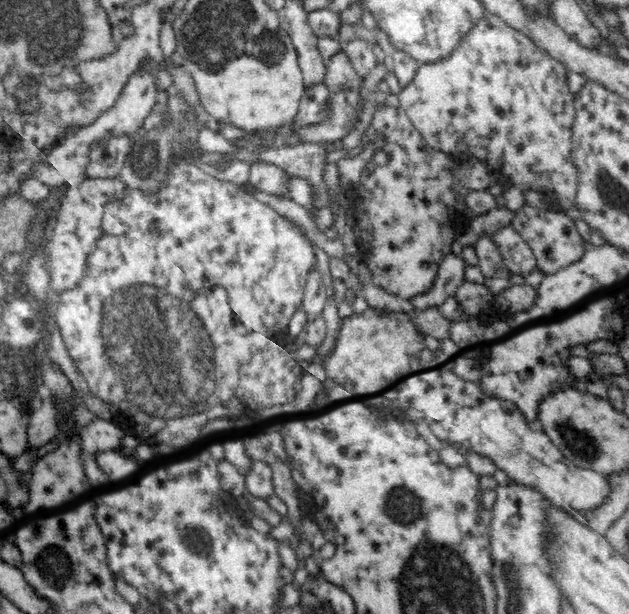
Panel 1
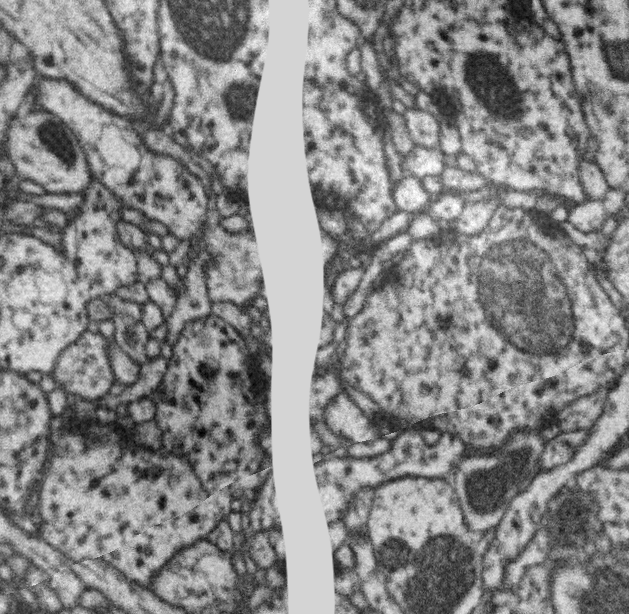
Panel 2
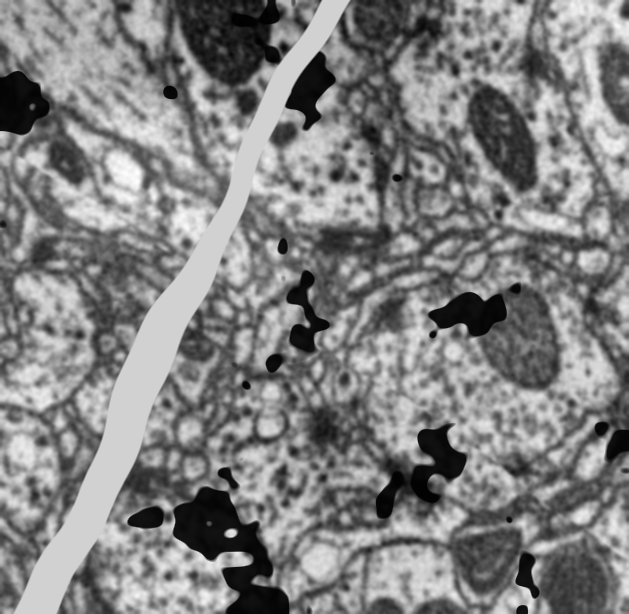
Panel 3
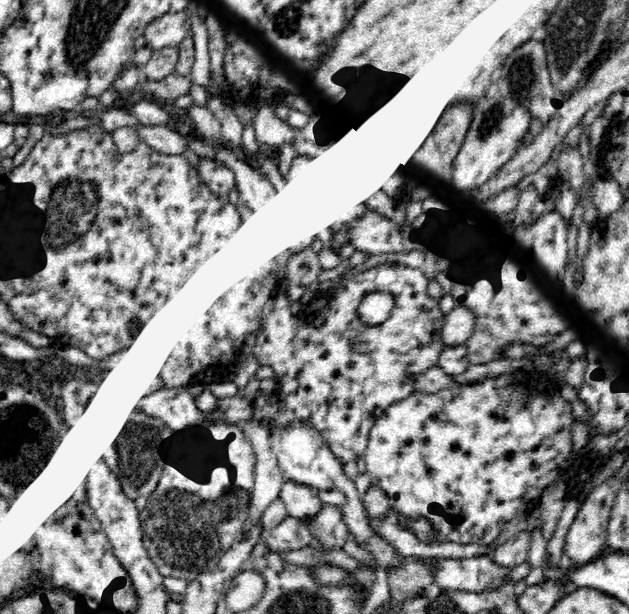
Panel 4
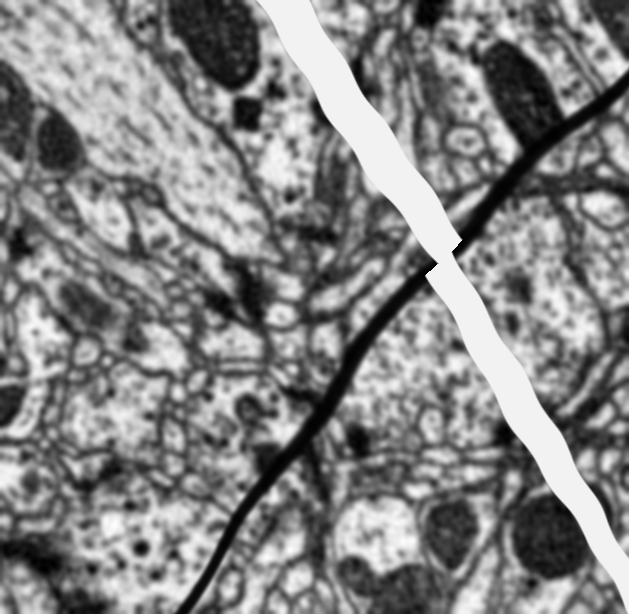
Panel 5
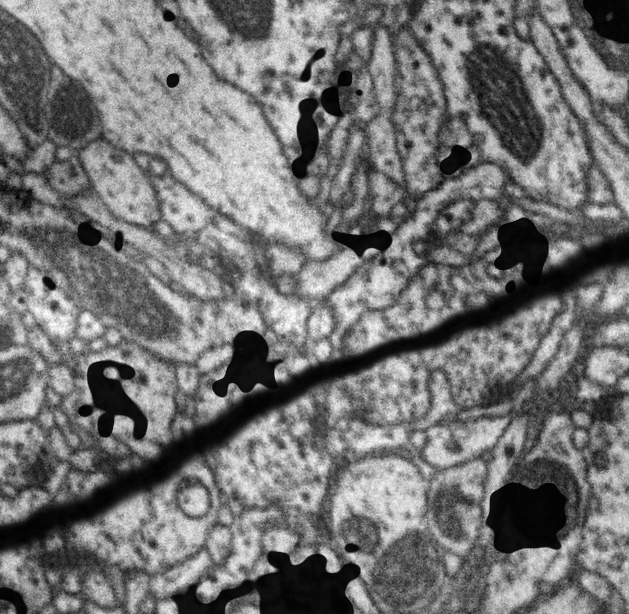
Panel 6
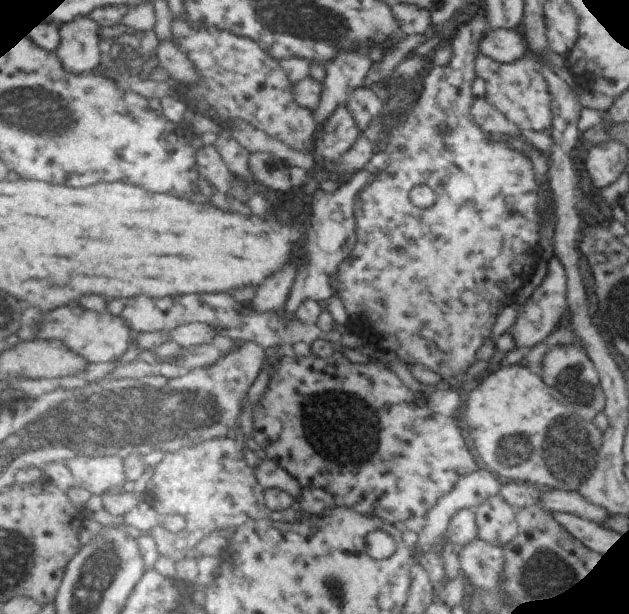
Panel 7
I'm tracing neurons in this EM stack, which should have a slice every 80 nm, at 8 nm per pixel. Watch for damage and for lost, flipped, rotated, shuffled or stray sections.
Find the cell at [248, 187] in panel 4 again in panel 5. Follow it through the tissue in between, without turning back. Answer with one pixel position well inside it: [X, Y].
[327, 337]

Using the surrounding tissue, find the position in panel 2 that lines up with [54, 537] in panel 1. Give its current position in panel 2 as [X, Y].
[625, 85]

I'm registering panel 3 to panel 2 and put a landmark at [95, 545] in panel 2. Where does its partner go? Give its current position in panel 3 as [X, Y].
[147, 595]

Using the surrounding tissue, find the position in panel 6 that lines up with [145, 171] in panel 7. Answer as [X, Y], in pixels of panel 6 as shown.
[282, 105]

